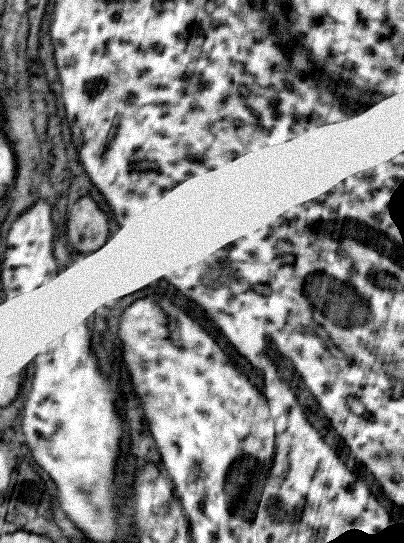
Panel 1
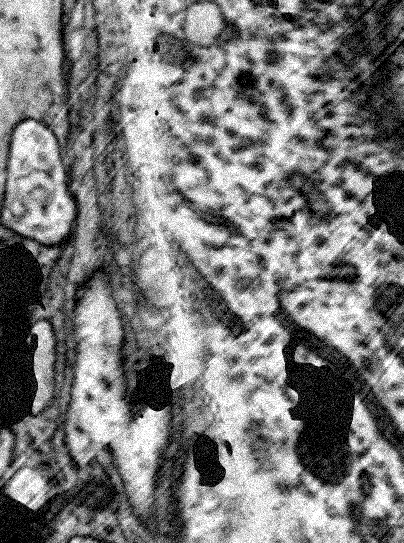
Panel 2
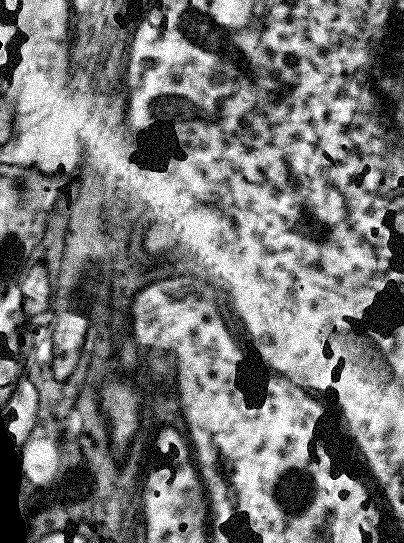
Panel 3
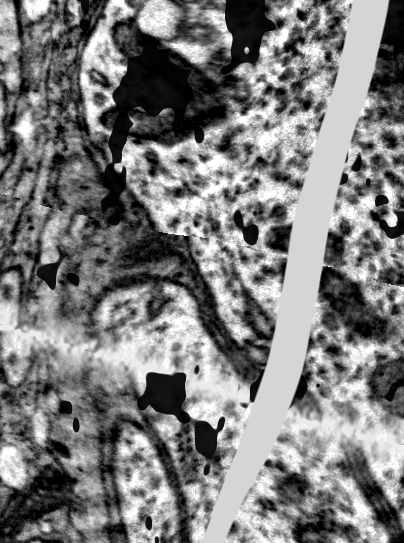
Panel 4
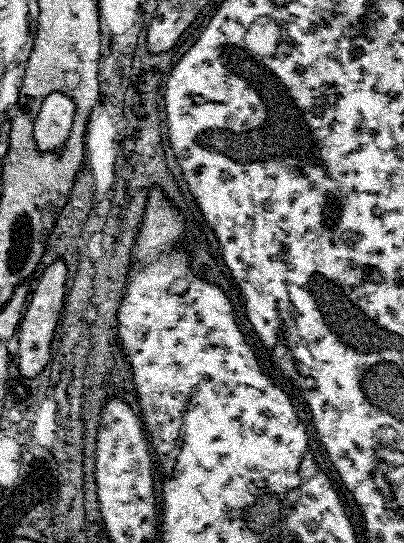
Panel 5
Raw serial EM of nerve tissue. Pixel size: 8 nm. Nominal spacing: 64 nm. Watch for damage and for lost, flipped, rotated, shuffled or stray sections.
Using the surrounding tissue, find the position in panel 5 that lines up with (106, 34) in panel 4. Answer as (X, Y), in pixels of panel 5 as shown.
(203, 50)

